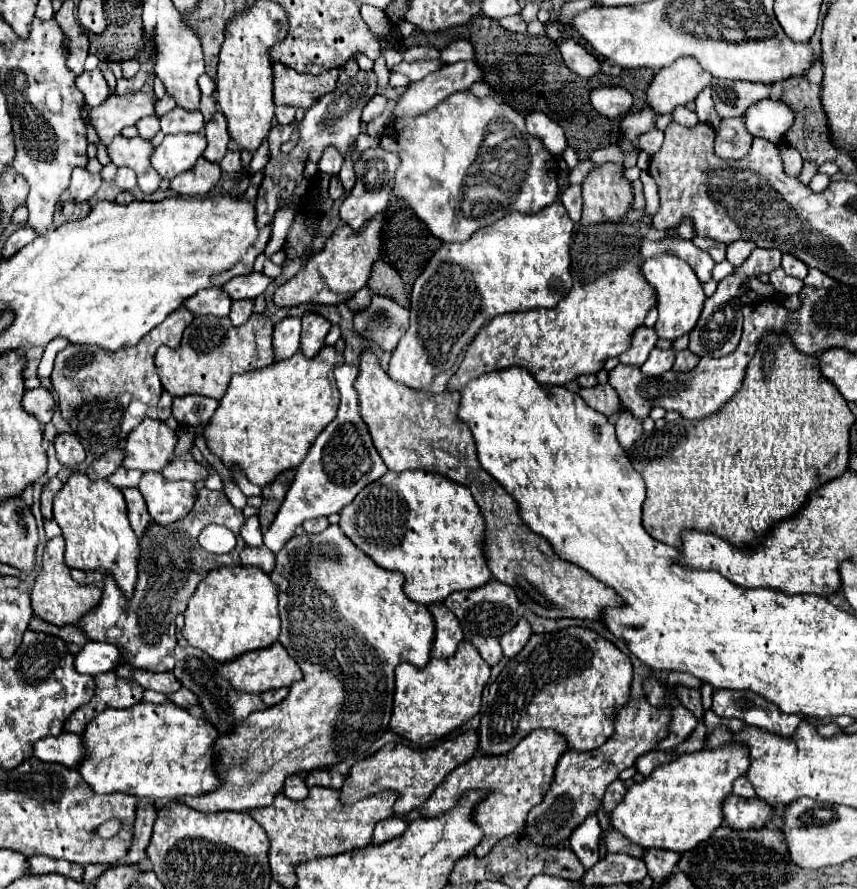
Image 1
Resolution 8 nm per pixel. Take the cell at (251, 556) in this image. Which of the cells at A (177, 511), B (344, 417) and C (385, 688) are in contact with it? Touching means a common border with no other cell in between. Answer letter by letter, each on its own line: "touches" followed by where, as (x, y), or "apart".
A: apart
B: touches (269, 548)
C: touches (274, 565)

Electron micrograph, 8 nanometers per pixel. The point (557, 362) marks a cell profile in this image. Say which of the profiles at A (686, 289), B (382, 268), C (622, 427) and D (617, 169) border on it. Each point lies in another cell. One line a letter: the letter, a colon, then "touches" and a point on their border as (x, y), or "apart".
A: touches (649, 283)
B: apart
C: apart
D: touches (601, 222)

